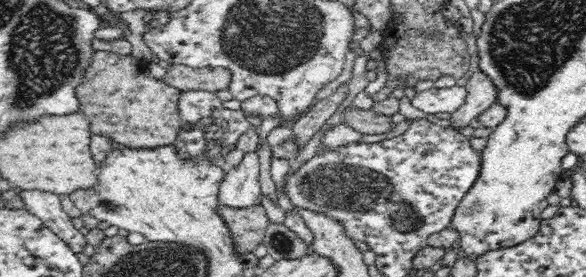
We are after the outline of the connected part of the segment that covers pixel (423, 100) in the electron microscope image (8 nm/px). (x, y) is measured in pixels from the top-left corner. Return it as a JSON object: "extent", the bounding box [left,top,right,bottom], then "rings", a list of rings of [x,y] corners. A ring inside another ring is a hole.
{"extent":[410,84,467,113],"rings":[[[455,84],[447,88],[433,87],[424,90],[417,93],[410,102],[425,113],[453,113],[465,103],[467,95],[465,86]]]}

